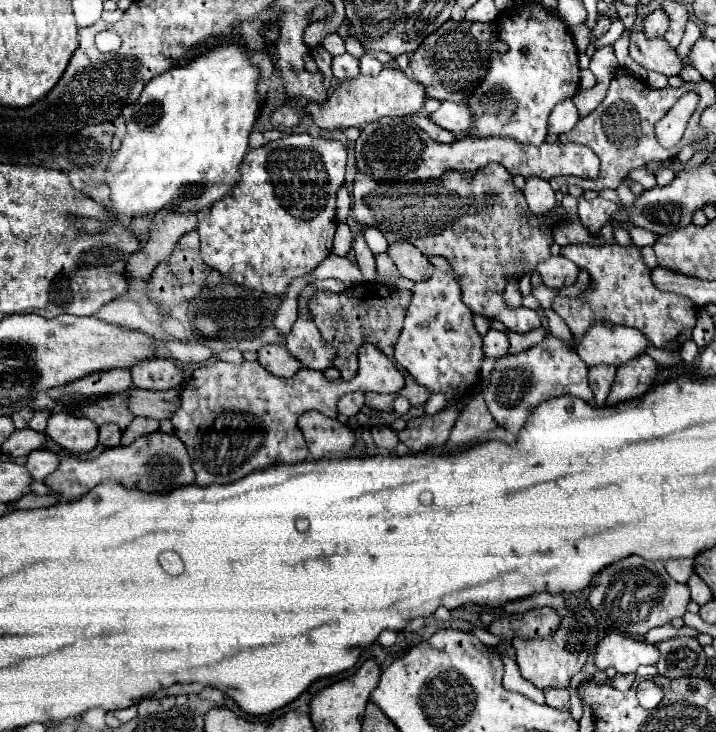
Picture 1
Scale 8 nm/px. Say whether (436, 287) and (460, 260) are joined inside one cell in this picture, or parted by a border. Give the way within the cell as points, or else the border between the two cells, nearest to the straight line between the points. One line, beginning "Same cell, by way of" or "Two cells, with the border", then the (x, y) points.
Two cells, with the border (451, 272), (456, 275), (459, 281), (461, 300), (467, 305), (467, 308), (472, 310), (474, 315)

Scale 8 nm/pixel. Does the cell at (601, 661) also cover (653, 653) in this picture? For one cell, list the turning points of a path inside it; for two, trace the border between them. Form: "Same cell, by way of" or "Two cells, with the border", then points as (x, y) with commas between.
Same cell, by way of (627, 654)

